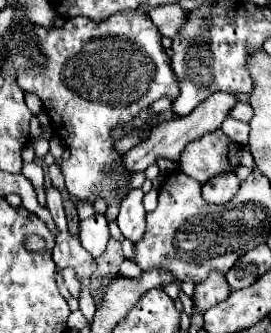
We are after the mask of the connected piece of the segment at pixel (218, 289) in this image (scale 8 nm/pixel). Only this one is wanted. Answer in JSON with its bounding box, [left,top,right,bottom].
[193,271,231,313]

